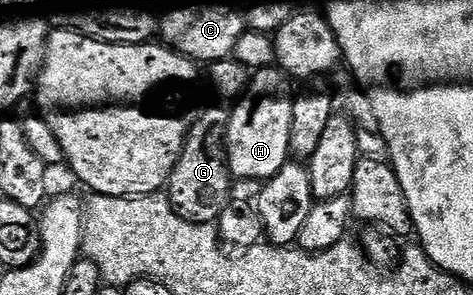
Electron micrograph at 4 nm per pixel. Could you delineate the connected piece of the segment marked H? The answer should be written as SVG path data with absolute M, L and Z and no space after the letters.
M255 70L251 73L248 88L230 110L230 123L226 125L226 155L230 172L238 180L265 180L276 176L284 168L290 153L292 132L291 79L281 70Z

